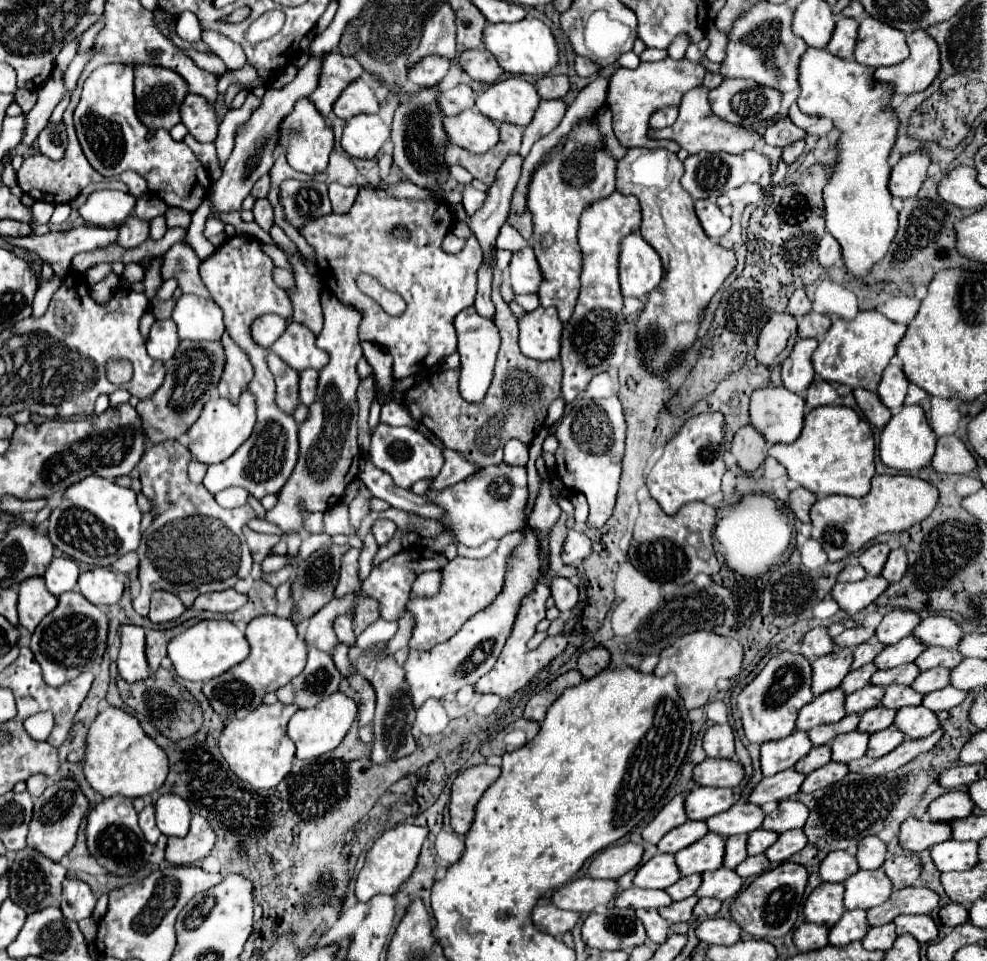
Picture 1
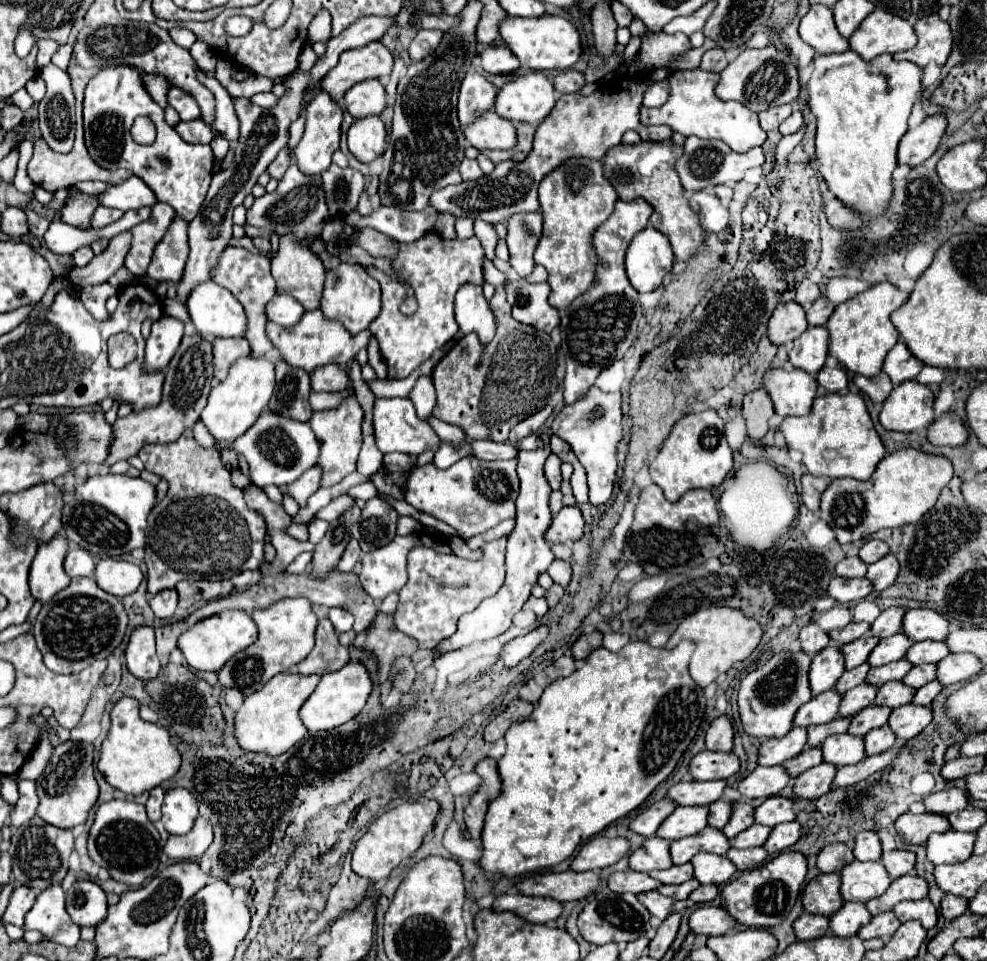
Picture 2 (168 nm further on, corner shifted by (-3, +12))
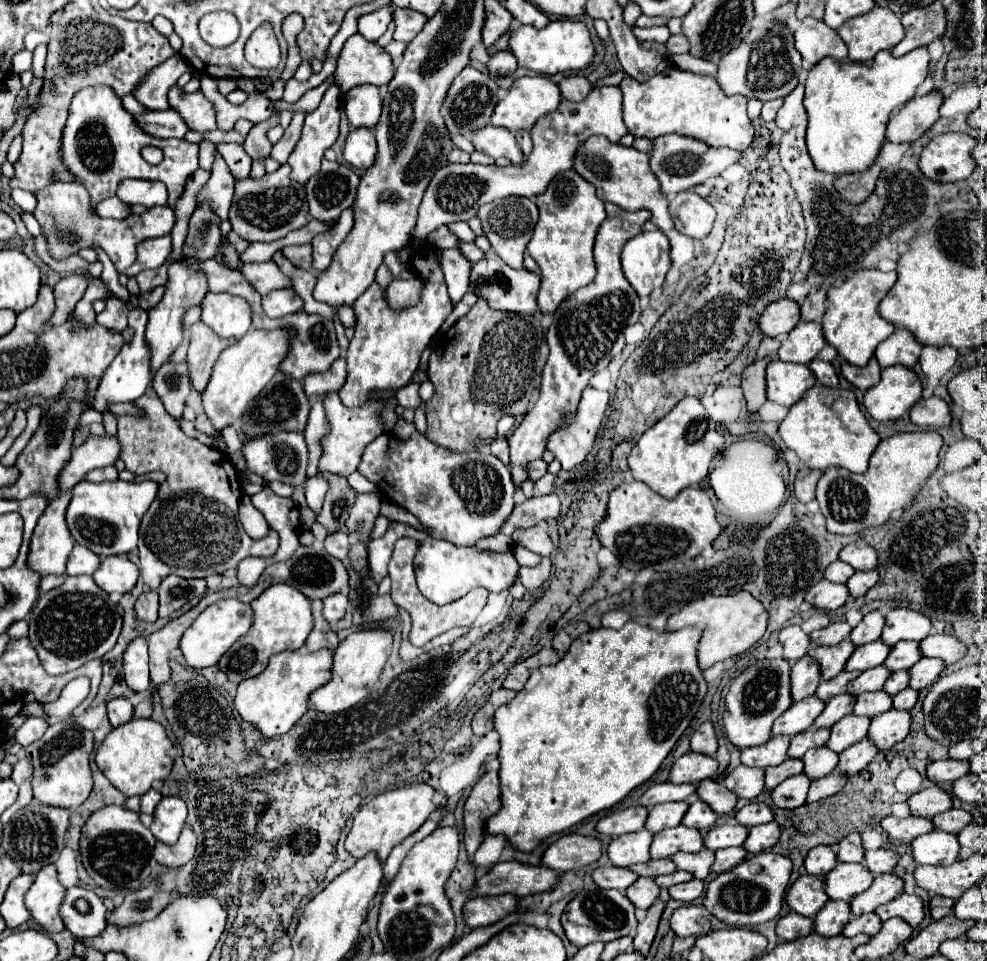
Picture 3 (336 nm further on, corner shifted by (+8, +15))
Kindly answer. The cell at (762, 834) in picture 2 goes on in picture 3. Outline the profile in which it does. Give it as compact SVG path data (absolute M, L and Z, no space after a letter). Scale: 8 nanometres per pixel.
M723 824L711 828L705 838L703 846L709 850L719 850L719 848L729 848L729 846L741 846L749 834L749 828L739 826L739 824Z

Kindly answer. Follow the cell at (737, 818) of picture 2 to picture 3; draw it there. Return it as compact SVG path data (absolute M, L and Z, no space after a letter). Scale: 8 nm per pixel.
M711 778L699 782L695 794L697 794L703 802L707 802L707 804L709 804L717 814L721 814L721 816L723 816L723 814L729 814L729 812L735 808L735 804L737 804L737 796L735 796L731 790L727 790L721 782L711 780Z

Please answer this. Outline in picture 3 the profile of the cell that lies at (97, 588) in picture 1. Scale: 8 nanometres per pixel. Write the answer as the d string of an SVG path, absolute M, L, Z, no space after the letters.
M109 556L101 560L101 566L93 574L93 580L107 594L113 594L113 592L127 594L137 584L137 576L139 576L139 570L131 560L121 556Z

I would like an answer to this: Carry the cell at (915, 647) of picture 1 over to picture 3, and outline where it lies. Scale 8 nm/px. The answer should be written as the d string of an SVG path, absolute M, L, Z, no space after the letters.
M875 640L871 644L865 644L865 646L859 646L855 648L855 652L851 654L851 658L847 660L845 664L845 670L857 670L857 672L863 672L865 668L875 668L879 664L883 664L883 660L887 658L889 654L889 648L881 642L881 640Z

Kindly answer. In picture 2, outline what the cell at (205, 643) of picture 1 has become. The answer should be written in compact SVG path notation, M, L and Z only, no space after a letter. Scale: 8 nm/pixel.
M222 611L218 615L198 621L194 627L178 637L178 649L184 653L188 665L196 671L220 671L222 665L238 651L252 645L258 637L256 623L244 611Z

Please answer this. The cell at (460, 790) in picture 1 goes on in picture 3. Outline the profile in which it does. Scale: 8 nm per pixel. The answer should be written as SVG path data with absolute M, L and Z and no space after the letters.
M495 770L481 776L481 780L473 786L467 802L465 802L465 834L463 842L467 846L469 860L473 862L473 854L485 838L485 822L489 816L497 814L501 808L499 798L499 776Z

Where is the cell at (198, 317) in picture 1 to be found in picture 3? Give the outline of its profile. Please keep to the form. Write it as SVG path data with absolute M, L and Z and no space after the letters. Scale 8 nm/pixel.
M209 292L201 320L221 338L241 338L251 328L251 306L241 296Z

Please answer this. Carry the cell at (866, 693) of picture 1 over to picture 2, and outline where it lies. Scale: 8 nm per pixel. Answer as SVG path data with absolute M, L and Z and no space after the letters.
M866 681L860 683L860 685L856 685L856 687L852 687L850 691L846 691L846 693L842 695L840 717L856 715L860 709L872 705L874 699L876 699L876 693L878 693L878 687L866 683Z

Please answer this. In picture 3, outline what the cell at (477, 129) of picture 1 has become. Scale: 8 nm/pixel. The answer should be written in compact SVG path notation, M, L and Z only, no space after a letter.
M491 124L487 128L483 128L483 132L473 134L473 144L475 144L475 150L479 150L487 156L493 156L493 158L503 156L515 166L521 166L525 160L515 136L507 130L503 130L503 128L499 130Z

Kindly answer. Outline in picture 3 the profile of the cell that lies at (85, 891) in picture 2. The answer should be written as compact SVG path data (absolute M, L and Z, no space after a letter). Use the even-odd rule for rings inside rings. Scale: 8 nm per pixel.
M81 886L67 890L67 896L61 904L59 914L65 922L65 928L77 938L93 938L93 936L99 936L107 928L103 900L93 890L87 890L87 888L81 888ZM79 898L87 900L89 914L81 914L75 908L75 902Z

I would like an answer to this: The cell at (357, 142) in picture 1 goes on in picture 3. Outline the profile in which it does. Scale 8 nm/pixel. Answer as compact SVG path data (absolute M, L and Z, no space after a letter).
M353 128L343 150L345 160L355 166L357 170L367 170L373 166L377 156L377 142L373 136L373 130L367 128Z

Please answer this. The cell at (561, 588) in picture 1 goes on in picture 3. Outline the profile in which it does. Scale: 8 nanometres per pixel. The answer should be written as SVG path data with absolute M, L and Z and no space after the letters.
M519 544L513 548L513 556L515 556L515 560L517 560L521 566L535 566L535 564L539 564L539 560L541 560L539 554L533 554L533 552L529 552L527 548L523 548L523 546L519 546Z

